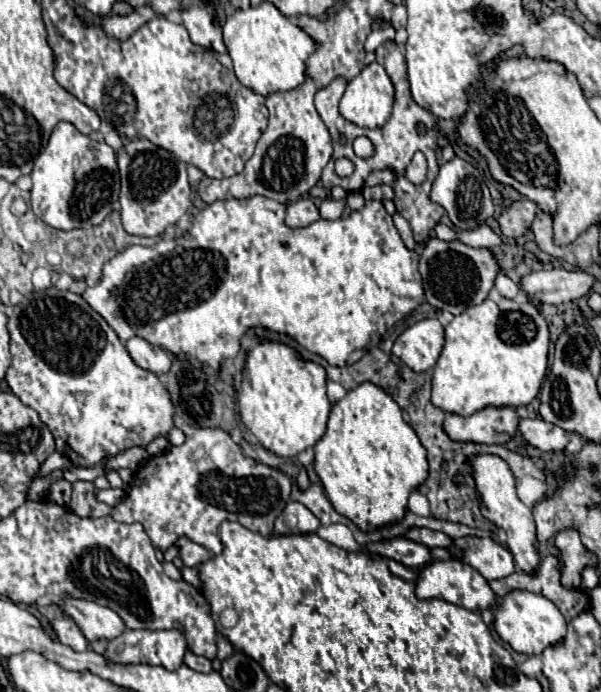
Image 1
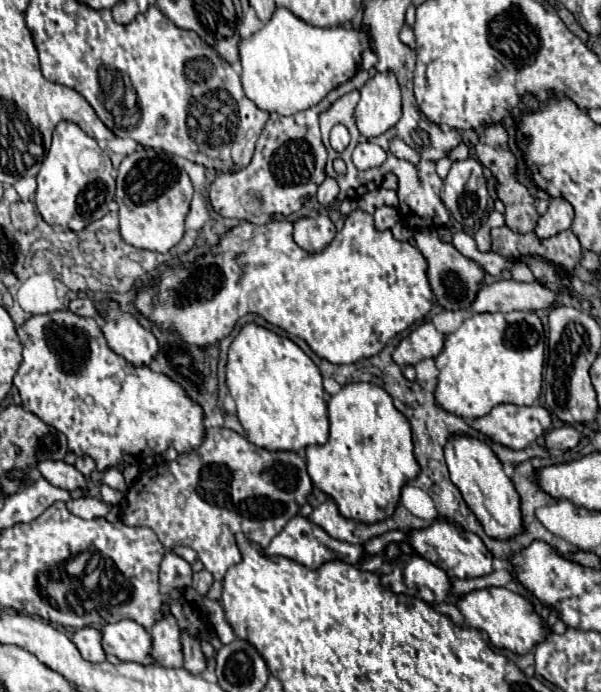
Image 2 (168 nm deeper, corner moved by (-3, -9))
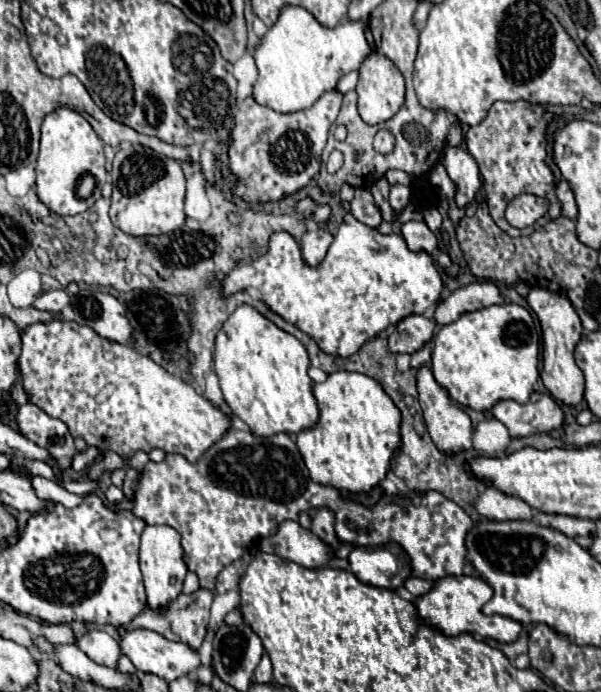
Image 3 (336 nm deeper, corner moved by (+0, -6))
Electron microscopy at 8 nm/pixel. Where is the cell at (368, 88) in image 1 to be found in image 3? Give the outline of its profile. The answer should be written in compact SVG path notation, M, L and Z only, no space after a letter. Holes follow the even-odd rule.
M372 53L370 57L364 59L360 71L358 71L358 113L368 125L382 125L384 121L392 119L398 109L404 103L404 77L400 69L384 55Z

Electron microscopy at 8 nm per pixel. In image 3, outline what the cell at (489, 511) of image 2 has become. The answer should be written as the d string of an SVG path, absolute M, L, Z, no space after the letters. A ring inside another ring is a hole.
M426 365L420 367L416 373L416 387L418 387L418 399L422 405L424 421L426 421L428 433L430 433L432 441L436 443L436 447L444 453L458 453L460 449L470 449L472 447L472 421L470 421L470 417L458 405L454 405L448 391L434 379L432 371Z

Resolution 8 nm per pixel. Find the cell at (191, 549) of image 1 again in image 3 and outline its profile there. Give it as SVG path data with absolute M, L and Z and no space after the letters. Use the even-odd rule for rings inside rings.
M198 589L194 595L178 595L174 601L160 609L152 609L148 603L142 609L140 615L136 615L128 625L120 625L122 631L134 631L134 629L150 629L160 635L164 635L170 641L180 641L190 645L192 649L200 649L204 637L206 637L206 627L208 627L208 617L210 617L210 605L212 605L212 593L206 589Z

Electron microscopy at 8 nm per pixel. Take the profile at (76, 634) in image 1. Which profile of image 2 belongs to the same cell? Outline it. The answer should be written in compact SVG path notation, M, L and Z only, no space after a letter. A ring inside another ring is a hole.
M85 626L75 630L75 634L71 636L71 642L79 648L81 656L89 662L103 662L105 660L105 652L99 644L99 630Z

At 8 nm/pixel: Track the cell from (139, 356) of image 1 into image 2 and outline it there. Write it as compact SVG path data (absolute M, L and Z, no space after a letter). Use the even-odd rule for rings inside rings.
M109 302L103 314L105 324L101 326L101 330L111 350L133 366L151 366L151 362L159 354L159 344L153 332L147 326L139 324L131 314L119 310L115 302Z

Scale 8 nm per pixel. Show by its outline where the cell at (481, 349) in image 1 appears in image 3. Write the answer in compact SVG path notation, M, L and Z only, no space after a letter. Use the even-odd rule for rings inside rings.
M516 303L464 313L434 337L432 373L456 403L474 411L492 409L504 399L528 403L538 379L538 333L532 315Z

